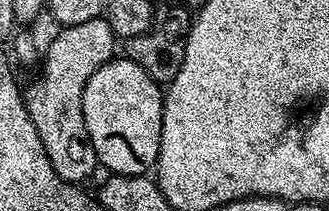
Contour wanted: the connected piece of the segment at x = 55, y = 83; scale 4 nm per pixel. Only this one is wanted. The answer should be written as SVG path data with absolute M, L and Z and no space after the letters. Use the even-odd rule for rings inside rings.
M105 17L80 21L80 25L62 27L59 32L44 47L44 54L40 59L42 72L38 79L32 80L27 87L25 84L26 112L32 125L36 125L40 145L44 145L44 153L52 163L52 169L56 169L56 173L64 181L82 185L100 167L92 149L92 141L88 137L88 125L84 125L84 85L88 85L88 77L92 77L96 69L115 58L116 36Z

